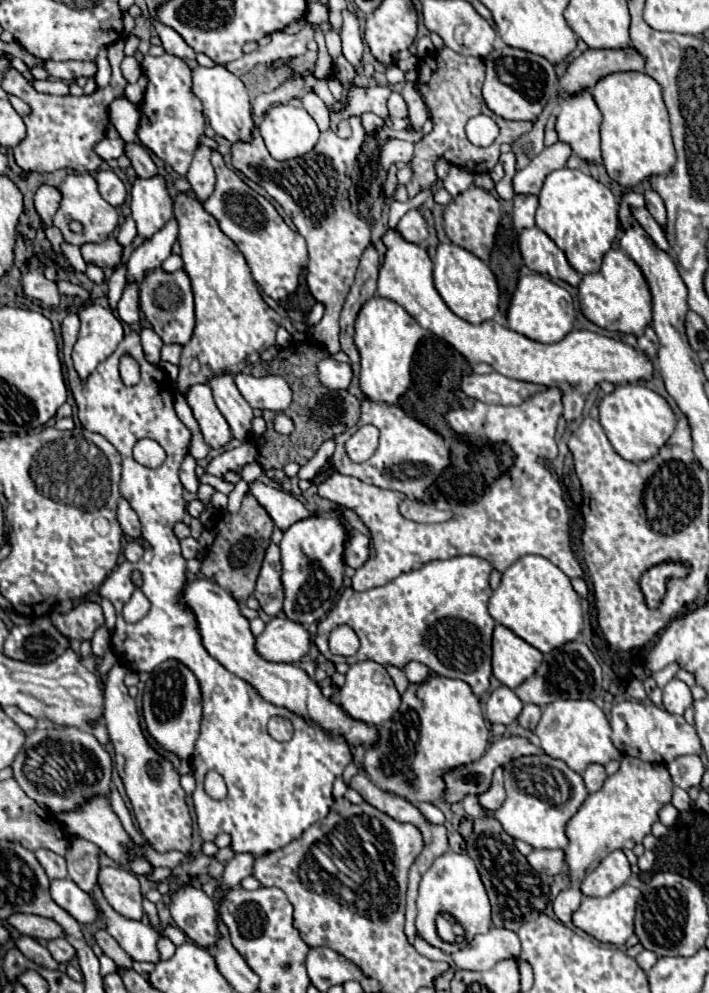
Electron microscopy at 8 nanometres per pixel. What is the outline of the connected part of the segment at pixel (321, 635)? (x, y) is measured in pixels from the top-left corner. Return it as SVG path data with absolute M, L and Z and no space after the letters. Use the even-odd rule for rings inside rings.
M457 555L431 561L417 571L401 573L387 585L363 593L349 587L341 593L327 617L319 621L315 645L333 663L353 665L371 659L403 669L407 661L419 661L437 675L463 679L471 685L473 693L481 697L489 687L491 635L495 629L495 619L487 611L493 593L489 587L491 571L493 565L487 559ZM339 625L349 625L361 641L361 649L353 657L341 657L329 651L329 633Z

